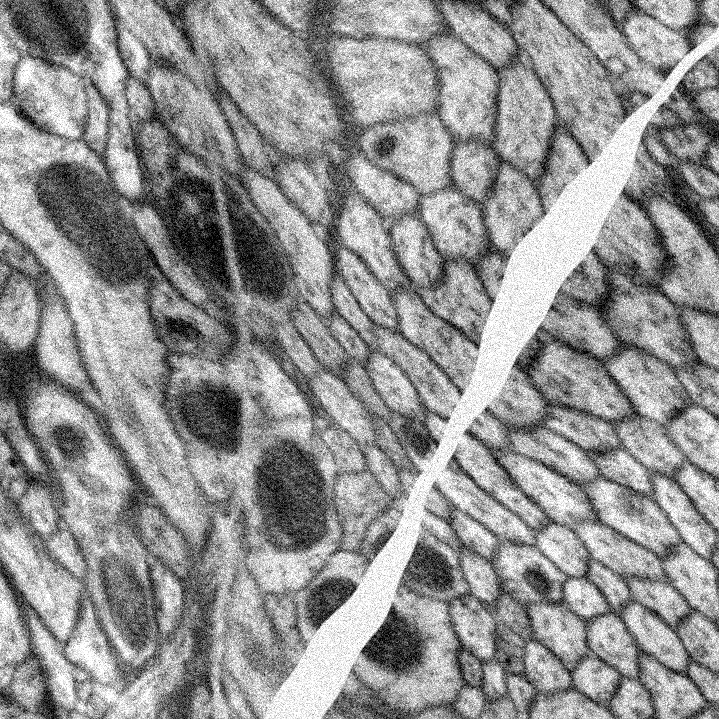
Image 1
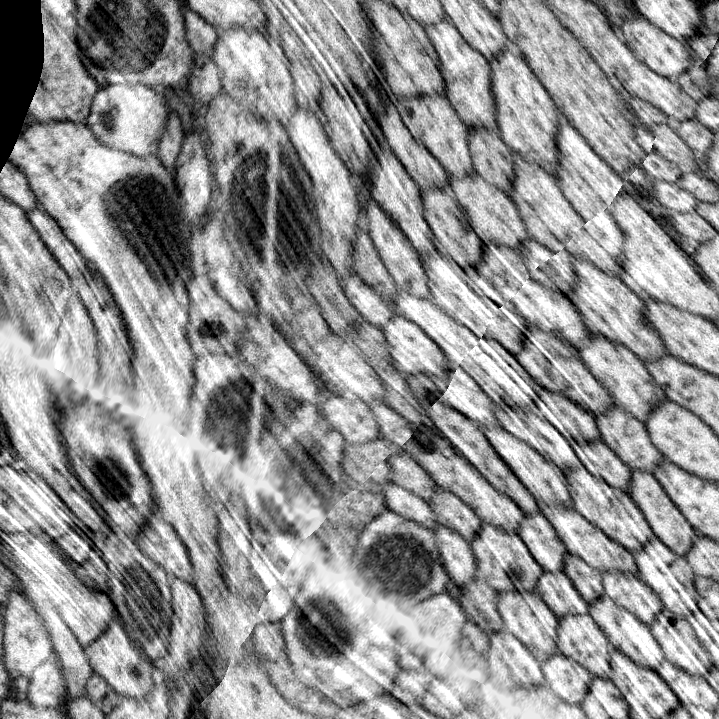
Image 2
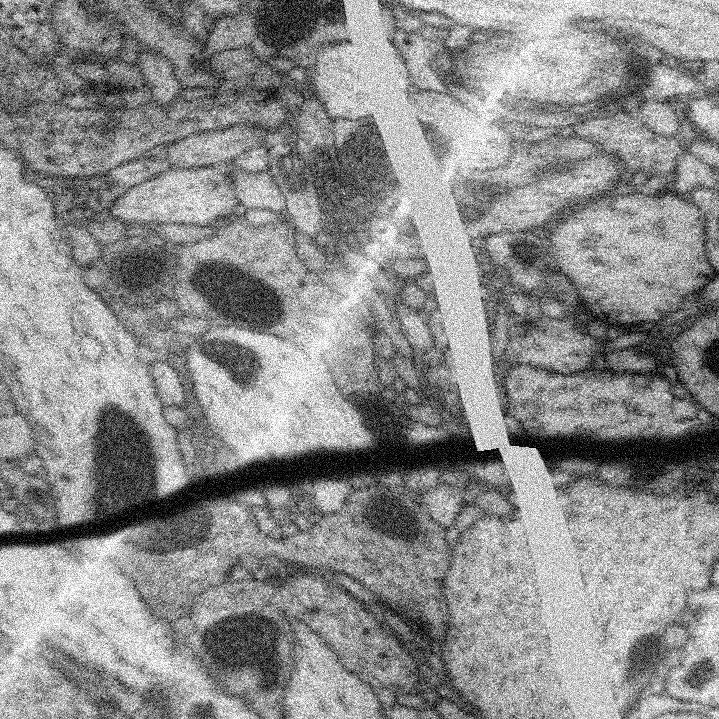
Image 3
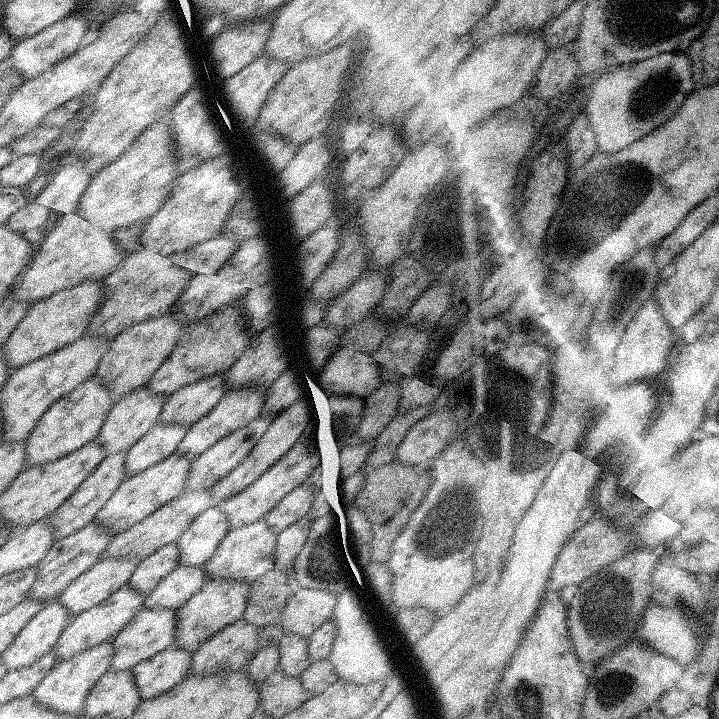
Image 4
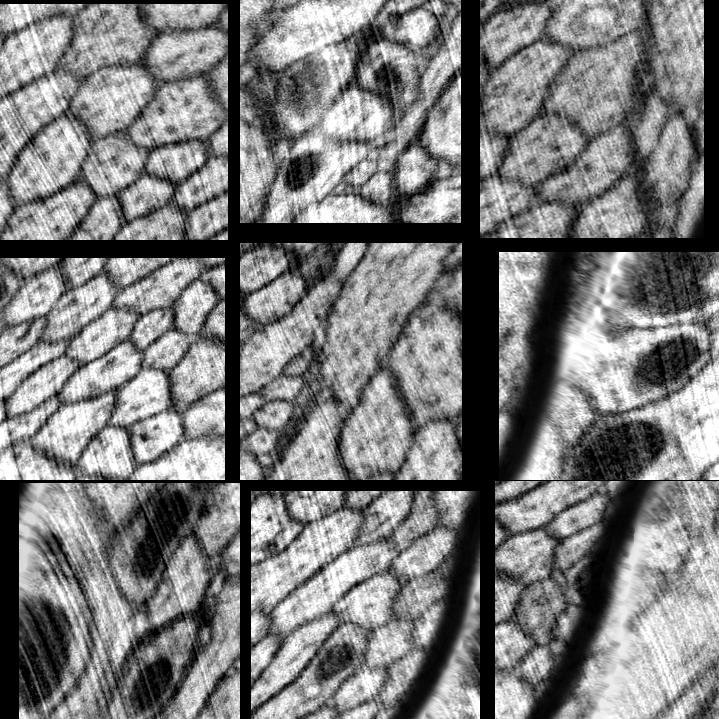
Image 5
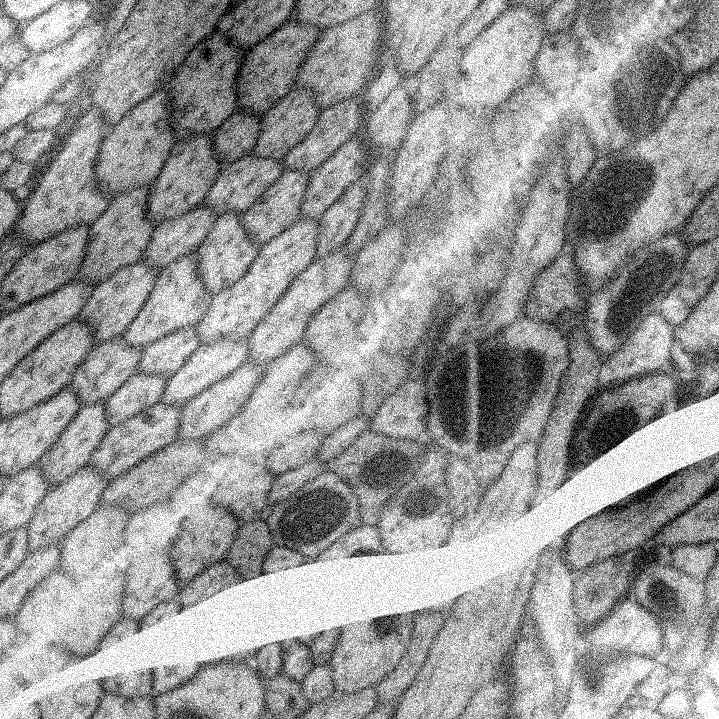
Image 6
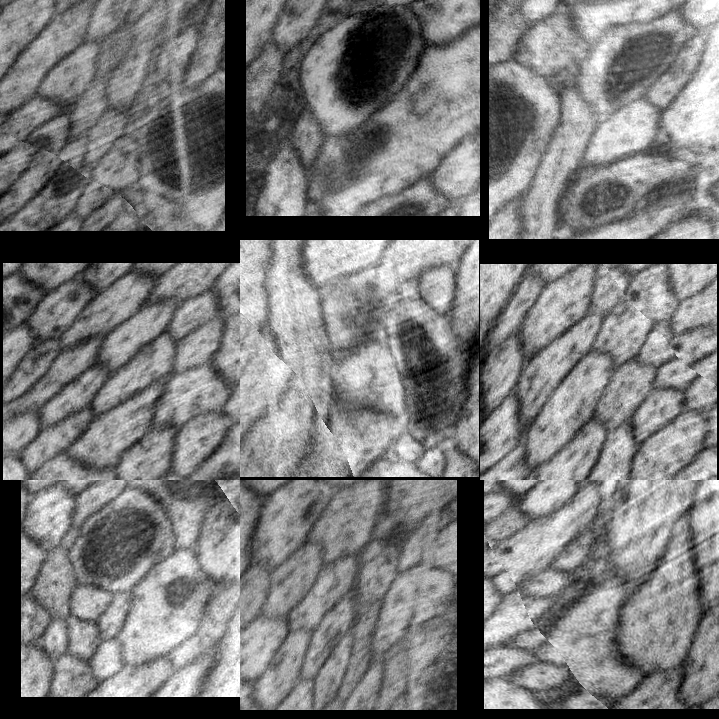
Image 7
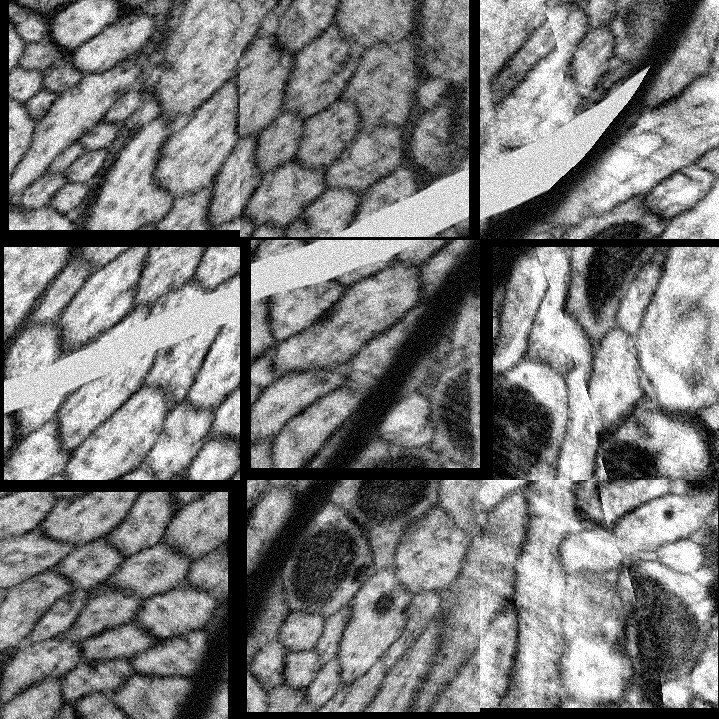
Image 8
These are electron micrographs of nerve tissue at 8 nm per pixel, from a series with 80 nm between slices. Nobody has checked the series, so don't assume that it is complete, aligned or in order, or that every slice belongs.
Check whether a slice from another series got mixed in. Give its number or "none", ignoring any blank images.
3

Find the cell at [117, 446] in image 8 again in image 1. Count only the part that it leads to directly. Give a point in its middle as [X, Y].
[708, 445]

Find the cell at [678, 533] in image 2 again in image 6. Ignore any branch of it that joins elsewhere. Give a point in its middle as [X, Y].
[77, 443]

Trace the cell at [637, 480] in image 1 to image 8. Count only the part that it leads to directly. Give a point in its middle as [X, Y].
[218, 461]

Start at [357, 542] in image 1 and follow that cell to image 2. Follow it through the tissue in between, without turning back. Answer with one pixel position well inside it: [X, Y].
[347, 504]

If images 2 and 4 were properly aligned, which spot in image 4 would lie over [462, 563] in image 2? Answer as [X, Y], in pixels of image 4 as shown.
[279, 561]

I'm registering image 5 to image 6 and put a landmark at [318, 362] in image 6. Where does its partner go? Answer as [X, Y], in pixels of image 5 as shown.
[356, 619]

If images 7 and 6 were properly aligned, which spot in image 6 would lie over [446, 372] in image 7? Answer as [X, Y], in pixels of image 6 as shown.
[699, 619]

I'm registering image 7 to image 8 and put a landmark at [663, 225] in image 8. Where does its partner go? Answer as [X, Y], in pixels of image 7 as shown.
[705, 28]

